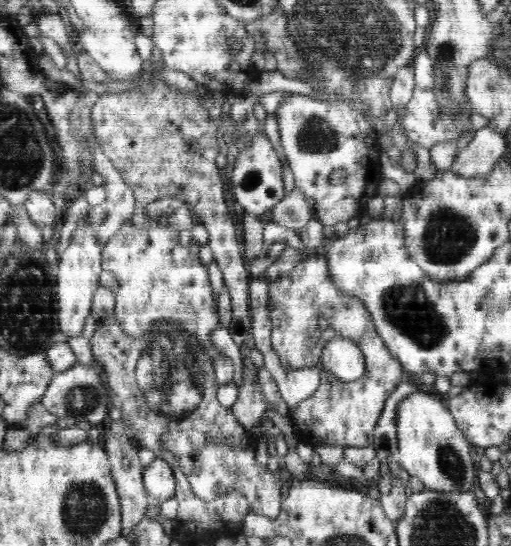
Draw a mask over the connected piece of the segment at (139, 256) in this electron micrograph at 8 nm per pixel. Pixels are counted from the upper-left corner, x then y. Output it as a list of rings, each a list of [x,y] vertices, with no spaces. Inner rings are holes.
[[[132,219],[122,225],[120,233],[110,239],[110,243],[103,247],[102,269],[115,275],[119,286],[115,291],[114,317],[119,321],[124,333],[132,339],[140,339],[144,331],[148,331],[154,323],[171,323],[193,335],[200,343],[210,359],[216,361],[226,357],[218,352],[210,342],[212,331],[220,327],[218,320],[217,299],[212,294],[212,284],[208,276],[208,268],[200,261],[199,254],[194,254],[189,247],[182,246],[179,231],[173,226],[162,227],[157,221],[151,225],[150,231],[143,231],[132,224]]]

